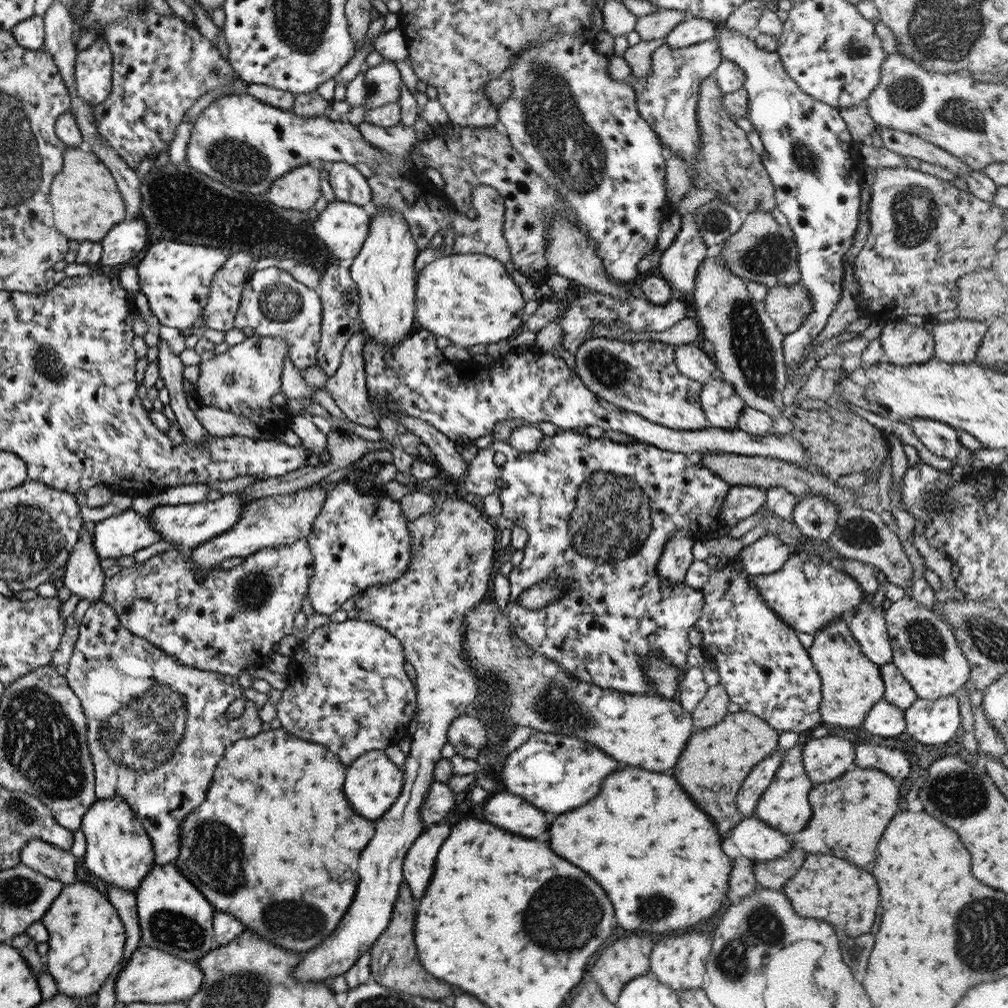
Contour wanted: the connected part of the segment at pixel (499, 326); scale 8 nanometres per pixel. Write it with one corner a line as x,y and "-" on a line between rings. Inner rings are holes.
457,254
442,255
423,266
417,273
415,280
415,311
414,318
416,326
427,330
437,336
449,338
451,344
458,348
466,348
477,344
499,342
510,339
517,334
517,330
523,324
521,316
525,301
521,297
521,291
515,282
507,275
505,267
497,259
485,256
484,254

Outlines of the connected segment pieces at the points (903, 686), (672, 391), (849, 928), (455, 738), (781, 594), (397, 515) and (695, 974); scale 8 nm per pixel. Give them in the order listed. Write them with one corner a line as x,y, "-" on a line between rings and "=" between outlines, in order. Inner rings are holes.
892,662
879,665
879,672
884,684
882,700
904,711
918,699
911,685
=
599,337
583,342
573,355
576,375
595,397
665,428
700,431
708,426
698,397
702,385
677,370
673,346
653,340
629,343
=
807,854
801,868
785,882
783,894
791,902
797,916
825,920
833,928
843,930
845,936
859,936
871,928
871,922
875,920
875,914
877,914
877,900
879,900
877,884
871,874
867,874
865,870
861,870
857,866
851,866
849,862
845,862
841,858
833,858
833,856
825,856
825,854
=
467,714
459,715
449,723
446,739
447,744
455,749
455,754
471,760
477,758
479,752
491,743
482,719
=
793,552
781,568
769,574
752,576
750,584
785,624
795,632
813,635
833,619
846,621
854,613
863,594
860,585
845,572
809,553
=
345,481
329,487
306,539
314,568
306,596
314,612
325,616
339,610
347,598
371,586
382,588
399,578
411,558
408,520
400,513
399,502
381,494
361,494
=
689,931
679,936
661,937
652,944
648,956
648,972
676,993
687,989
699,989
705,981
705,967
711,947
711,939
707,932

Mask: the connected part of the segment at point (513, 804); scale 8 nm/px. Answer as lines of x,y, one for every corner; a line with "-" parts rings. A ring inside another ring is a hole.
507,791
491,793
491,796
485,800
480,815
485,818
487,823
491,823
497,828
511,830
511,834
519,834
519,836
527,836
527,838
535,838
547,830
547,822
539,810
535,810
531,804
523,802
521,798
509,794

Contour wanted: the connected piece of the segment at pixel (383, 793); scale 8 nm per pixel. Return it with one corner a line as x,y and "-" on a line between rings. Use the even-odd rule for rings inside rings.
373,750
361,754
346,765
343,781
343,794
349,800
351,808
369,820
377,820
396,802
402,789
402,773
389,761
383,751

